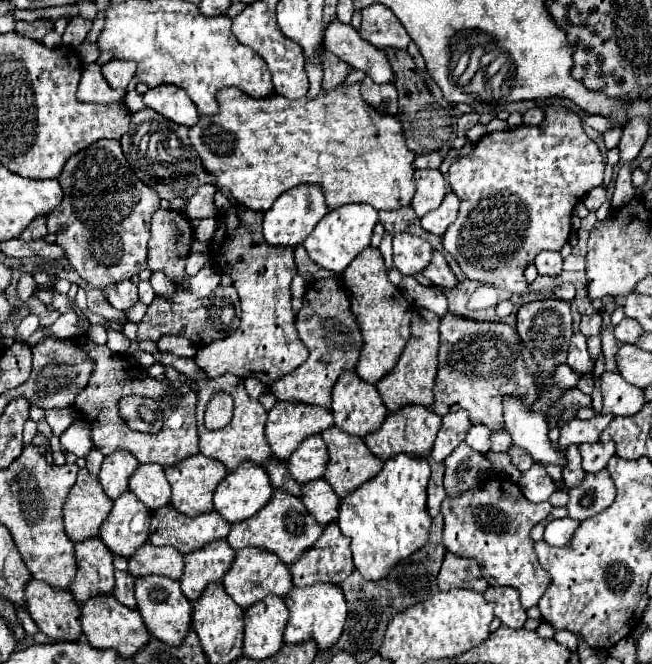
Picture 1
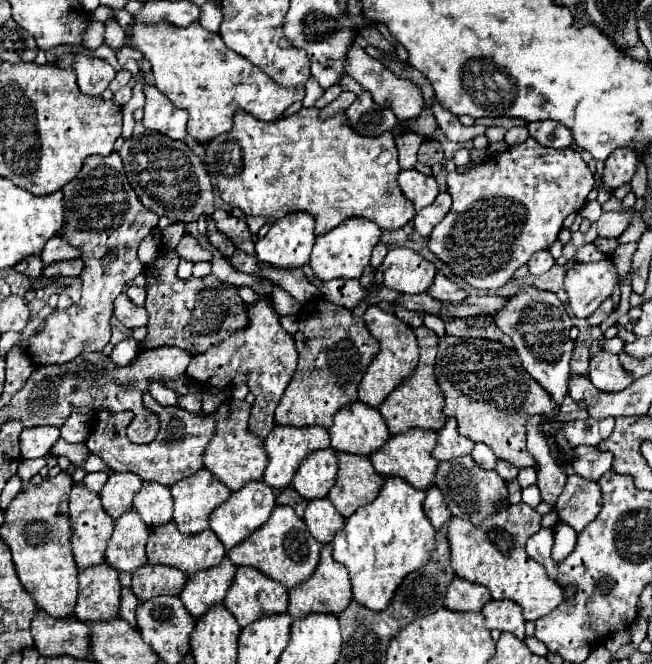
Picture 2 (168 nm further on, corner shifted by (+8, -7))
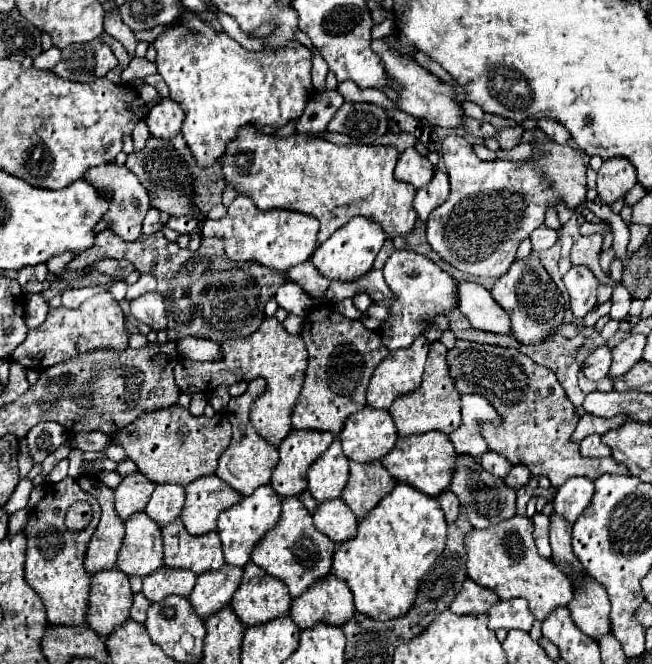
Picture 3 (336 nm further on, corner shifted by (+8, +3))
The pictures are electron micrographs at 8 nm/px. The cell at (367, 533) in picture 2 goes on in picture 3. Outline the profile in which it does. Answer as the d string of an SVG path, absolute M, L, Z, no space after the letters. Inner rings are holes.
M396 482L394 490L358 520L356 536L336 546L332 568L338 578L348 582L358 612L374 620L392 620L410 610L416 586L442 554L444 542L446 520L436 498Z

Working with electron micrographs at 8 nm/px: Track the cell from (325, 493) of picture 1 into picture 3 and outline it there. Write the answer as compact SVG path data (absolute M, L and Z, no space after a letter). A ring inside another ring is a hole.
M340 498L320 502L312 518L314 526L334 542L344 542L356 534L358 520Z

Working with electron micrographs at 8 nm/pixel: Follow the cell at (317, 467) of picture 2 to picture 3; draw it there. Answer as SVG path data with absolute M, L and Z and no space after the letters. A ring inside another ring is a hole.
M338 438L330 444L330 448L308 468L306 474L308 492L318 500L332 500L340 498L342 488L348 482L348 460L342 456L342 446Z

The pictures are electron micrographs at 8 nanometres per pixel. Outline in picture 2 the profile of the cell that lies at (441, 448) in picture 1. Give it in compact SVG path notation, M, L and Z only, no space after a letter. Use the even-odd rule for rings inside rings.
M448 418L442 432L438 432L438 444L432 452L436 460L452 460L460 456L468 456L474 450L474 442L458 434L458 424L454 418Z

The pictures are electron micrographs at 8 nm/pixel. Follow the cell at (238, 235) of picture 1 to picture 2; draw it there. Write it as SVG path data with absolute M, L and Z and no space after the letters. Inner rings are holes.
M268 300L248 306L248 314L250 314L250 326L246 330L234 332L228 340L220 342L218 346L212 346L204 354L194 356L190 366L186 368L186 376L198 382L200 386L208 384L216 388L230 388L246 384L250 392L256 396L250 414L250 432L260 440L264 440L276 426L274 410L294 376L298 364L298 352L294 346L294 338L282 330L280 318Z

